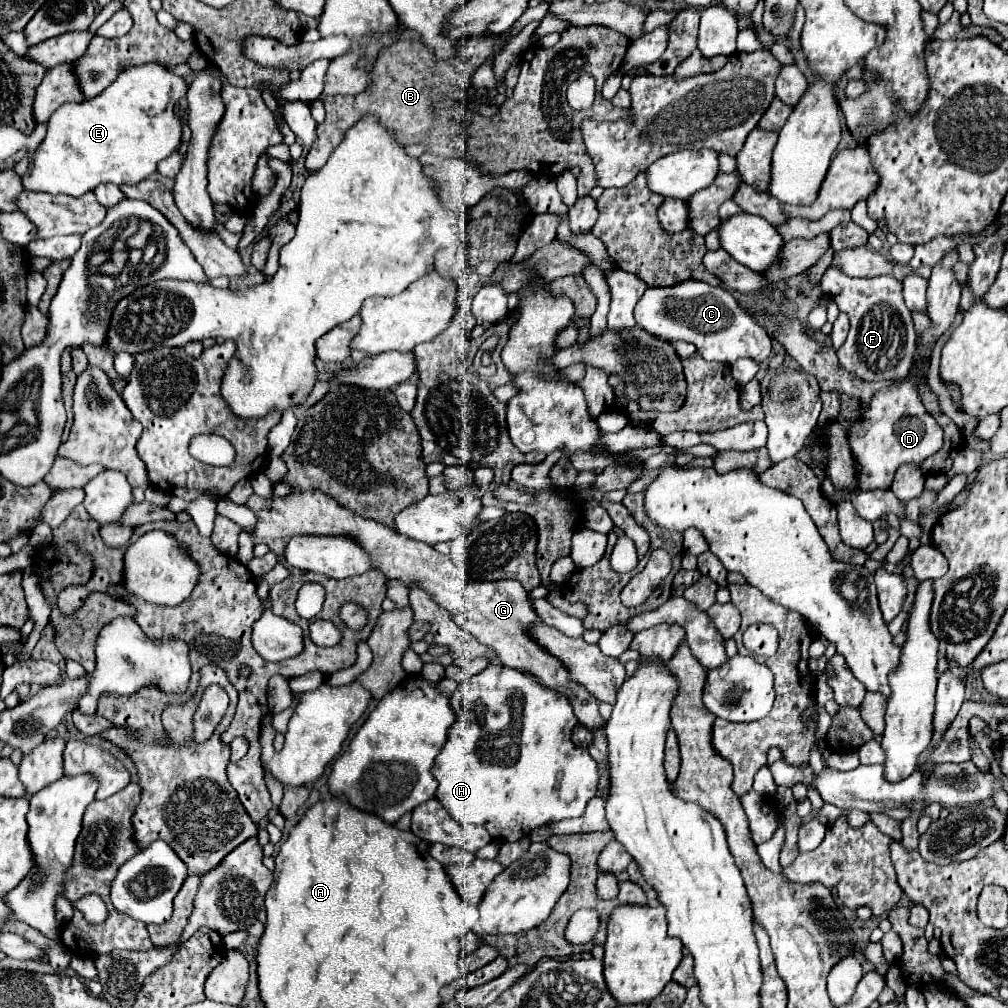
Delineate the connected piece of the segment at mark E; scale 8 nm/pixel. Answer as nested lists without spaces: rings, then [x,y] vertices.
[[[158,62],[128,66],[118,78],[98,96],[80,104],[64,104],[48,122],[46,140],[40,144],[32,162],[22,176],[24,190],[82,196],[98,184],[138,184],[156,172],[158,162],[168,158],[180,144],[182,116],[176,114],[176,104],[186,96],[186,80]]]

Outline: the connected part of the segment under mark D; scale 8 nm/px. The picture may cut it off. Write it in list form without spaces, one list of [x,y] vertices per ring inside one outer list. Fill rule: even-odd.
[[[908,378],[892,388],[880,390],[874,394],[868,410],[860,418],[858,424],[854,424],[850,436],[850,448],[852,454],[862,464],[862,476],[860,476],[860,488],[890,488],[894,472],[900,464],[920,464],[924,458],[932,456],[942,448],[944,432],[936,424],[936,420],[924,410],[916,384]]]

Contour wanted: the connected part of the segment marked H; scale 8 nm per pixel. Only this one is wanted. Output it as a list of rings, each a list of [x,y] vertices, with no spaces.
[[[488,664],[486,670],[458,684],[450,696],[456,722],[448,732],[448,742],[434,760],[432,774],[438,780],[436,798],[458,824],[480,824],[498,842],[516,842],[520,834],[530,836],[532,830],[554,824],[564,818],[578,818],[586,804],[598,792],[598,762],[586,748],[576,748],[572,728],[578,724],[570,700],[564,694],[546,690],[542,682],[534,682],[530,674]]]

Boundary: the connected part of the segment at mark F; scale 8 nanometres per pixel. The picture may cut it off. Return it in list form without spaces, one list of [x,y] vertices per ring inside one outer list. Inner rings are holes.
[[[830,266],[820,286],[822,292],[832,296],[838,308],[850,316],[848,338],[836,350],[840,364],[864,382],[904,380],[914,366],[916,332],[910,310],[902,298],[902,284],[894,276],[878,276],[872,280],[850,278],[836,266]]]

